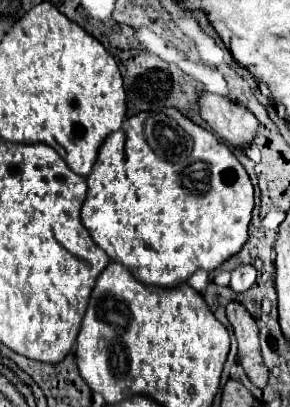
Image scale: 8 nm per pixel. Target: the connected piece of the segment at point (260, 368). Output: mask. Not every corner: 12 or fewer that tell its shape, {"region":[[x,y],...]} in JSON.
{"region":[[240,303],[226,317],[238,341],[248,379],[264,389],[268,369],[260,355],[258,325]]}

